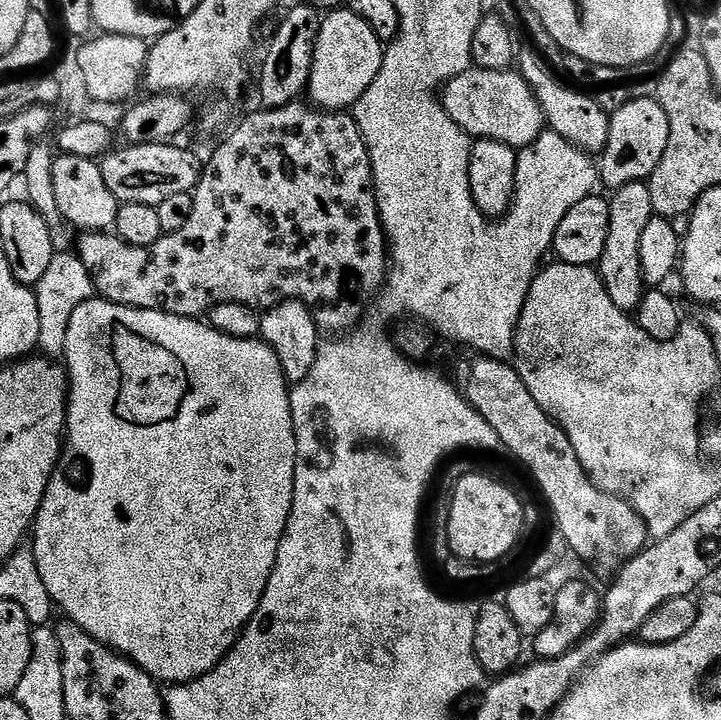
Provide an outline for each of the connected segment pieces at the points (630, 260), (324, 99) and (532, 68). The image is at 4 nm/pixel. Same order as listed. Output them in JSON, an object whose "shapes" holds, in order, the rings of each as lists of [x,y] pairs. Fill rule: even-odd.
{"shapes":[[[[647,183],[627,184],[615,189],[611,193],[608,205],[610,206],[610,234],[606,234],[606,250],[600,259],[598,271],[606,286],[606,294],[610,294],[610,302],[614,302],[618,310],[632,314],[642,302],[646,291],[642,274],[642,258],[638,258],[638,253],[642,234],[647,224],[654,219]]],[[[341,6],[329,11],[320,21],[318,42],[314,46],[314,62],[312,73],[308,79],[307,95],[312,96],[311,103],[325,112],[343,112],[351,109],[353,104],[370,90],[370,82],[378,78],[378,70],[382,70],[382,58],[385,45],[352,12],[351,7]]],[[[535,50],[521,51],[518,56],[518,71],[522,79],[530,86],[536,95],[536,101],[544,111],[545,125],[556,132],[566,142],[589,154],[599,154],[604,151],[606,138],[610,134],[610,116],[596,100],[591,100],[584,92],[575,92],[563,84],[565,81],[553,69],[549,68],[544,57]]]]}

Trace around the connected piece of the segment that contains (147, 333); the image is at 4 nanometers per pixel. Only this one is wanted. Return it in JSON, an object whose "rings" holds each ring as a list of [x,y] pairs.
{"rings":[[[93,298],[82,302],[74,310],[74,314],[70,315],[70,324],[68,331],[66,331],[65,350],[62,360],[66,365],[68,374],[68,422],[66,435],[62,441],[60,460],[56,463],[52,480],[48,484],[44,500],[40,504],[40,509],[34,521],[34,527],[30,532],[30,540],[32,536],[30,547],[34,558],[38,562],[38,574],[42,574],[42,582],[50,594],[53,605],[59,611],[61,608],[68,615],[65,617],[71,623],[82,626],[82,630],[86,630],[86,634],[90,634],[105,648],[119,652],[121,656],[131,660],[133,664],[147,672],[153,680],[157,682],[165,680],[165,685],[168,686],[187,684],[189,680],[197,680],[197,678],[206,675],[207,672],[214,670],[221,664],[224,660],[224,655],[234,647],[236,639],[240,637],[244,627],[252,620],[252,615],[256,613],[258,602],[262,602],[262,594],[266,588],[266,582],[270,580],[270,574],[274,570],[274,562],[278,558],[278,546],[282,542],[288,519],[292,513],[294,474],[296,473],[296,435],[294,434],[294,422],[292,421],[292,411],[290,410],[290,385],[284,379],[282,366],[278,362],[272,347],[259,338],[254,340],[230,338],[226,334],[216,332],[207,323],[201,322],[196,318],[168,316],[164,312],[155,312],[154,310],[127,308],[103,298]]]}

